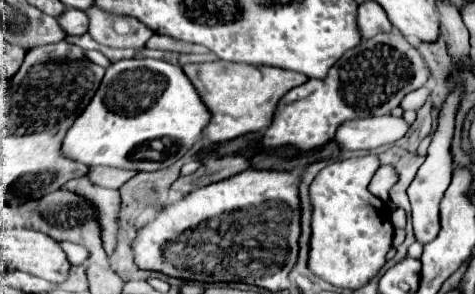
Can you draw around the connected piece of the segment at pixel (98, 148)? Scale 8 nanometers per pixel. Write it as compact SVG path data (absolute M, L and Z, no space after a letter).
M123 59L107 69L99 91L67 131L63 155L85 165L157 171L181 159L209 119L209 109L181 67L163 59Z

